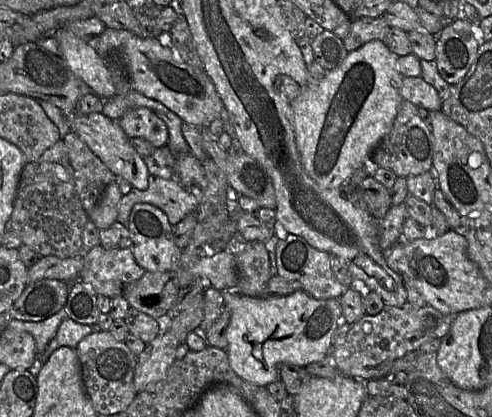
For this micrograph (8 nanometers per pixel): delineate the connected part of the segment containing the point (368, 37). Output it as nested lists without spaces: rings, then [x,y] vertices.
[[[382,16],[352,19],[349,32],[342,40],[343,45],[350,53],[369,41],[379,40],[385,44],[385,39],[390,28]]]

